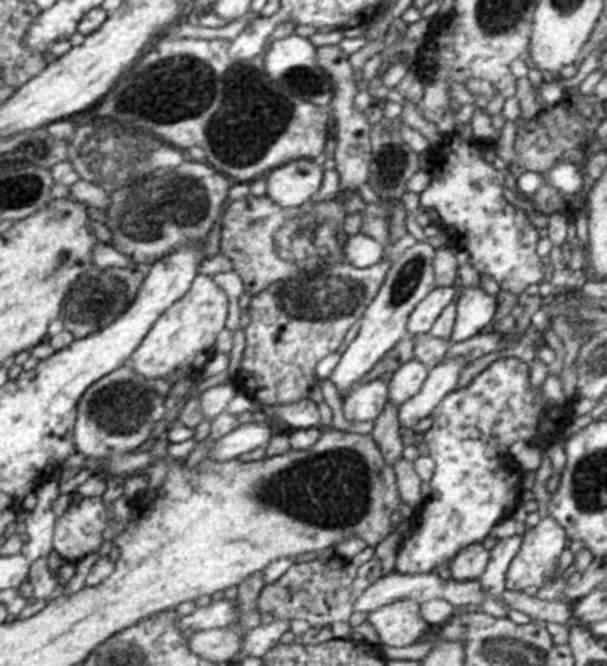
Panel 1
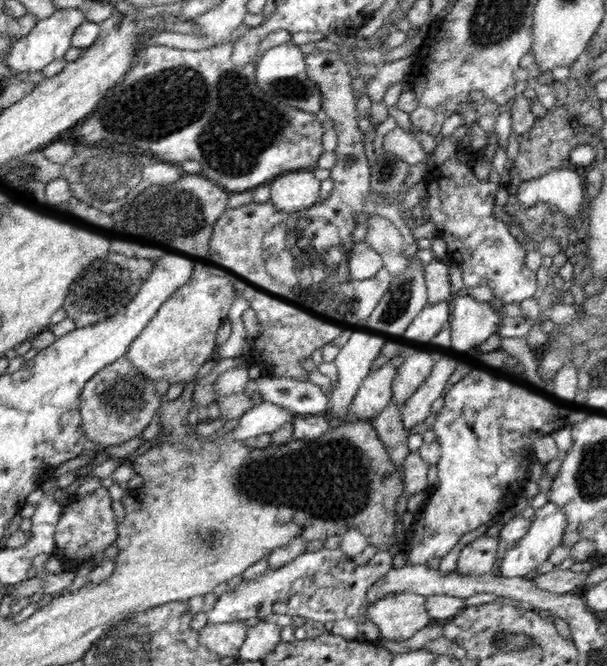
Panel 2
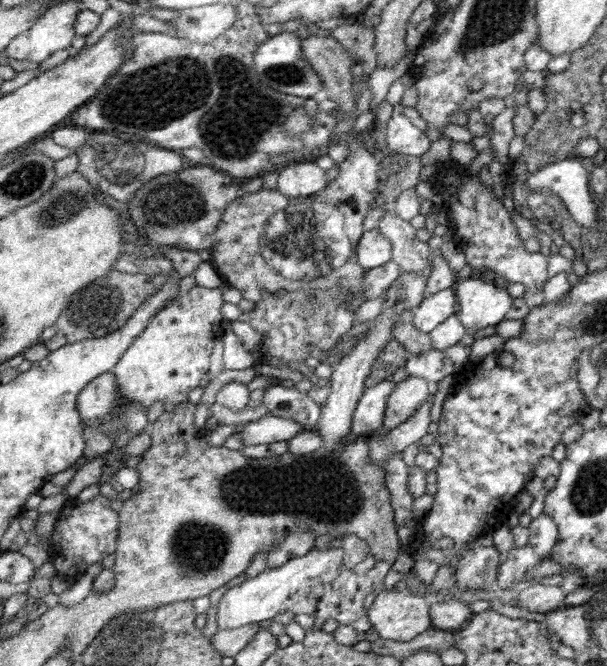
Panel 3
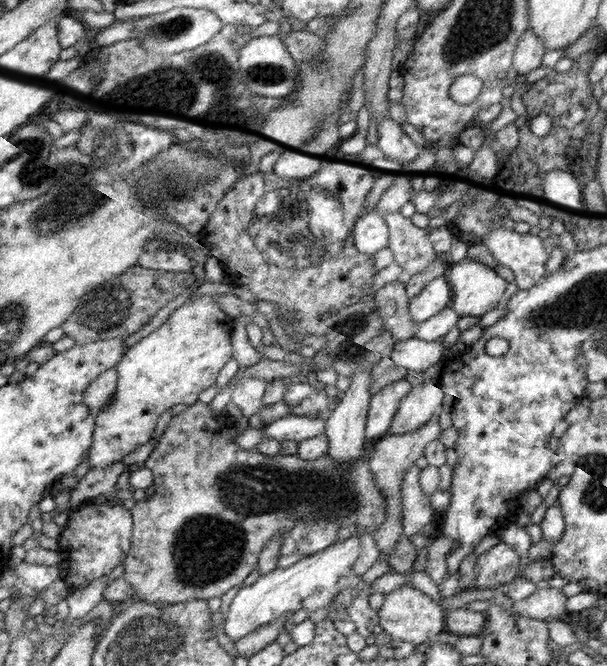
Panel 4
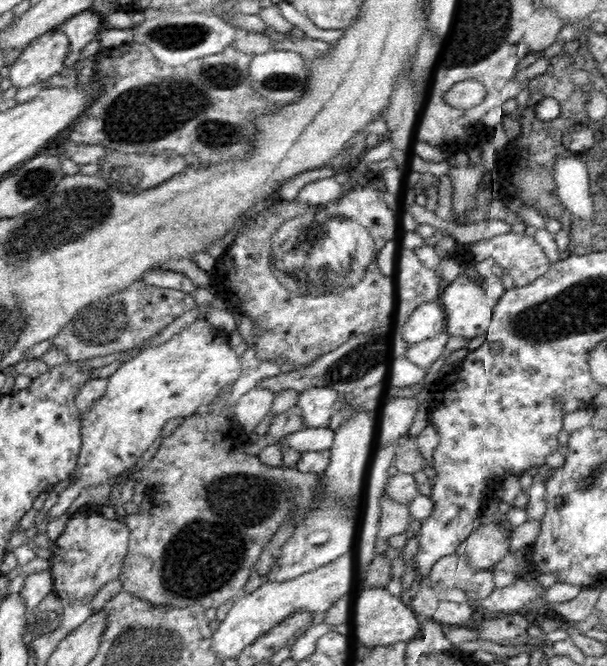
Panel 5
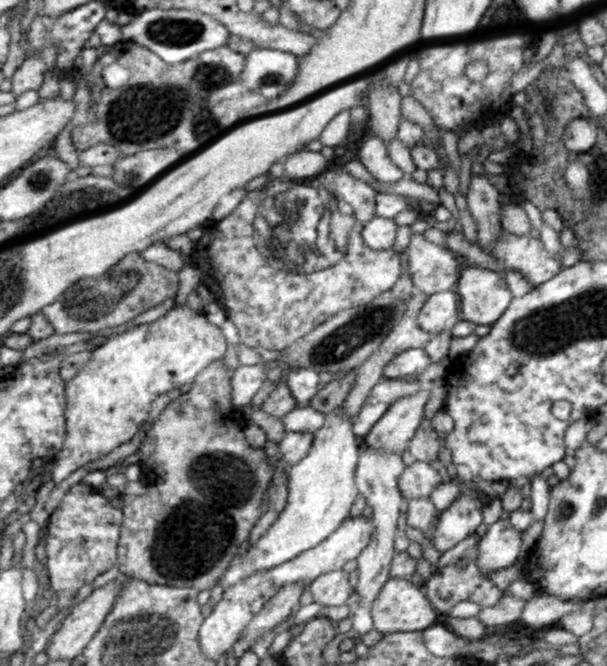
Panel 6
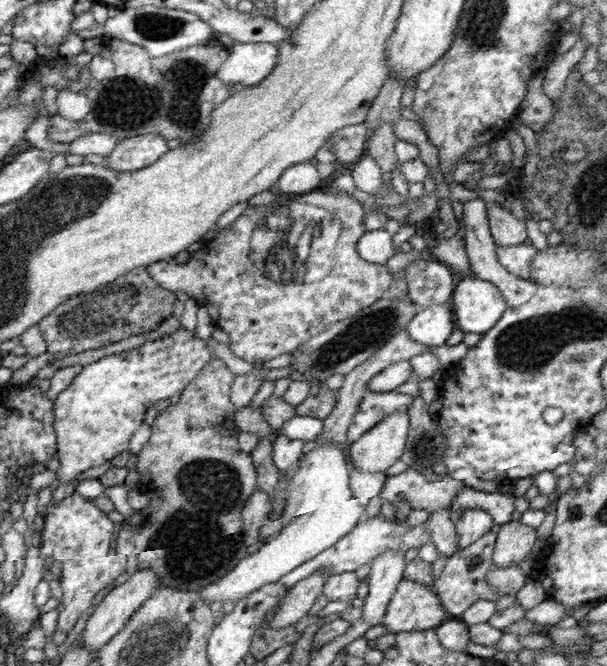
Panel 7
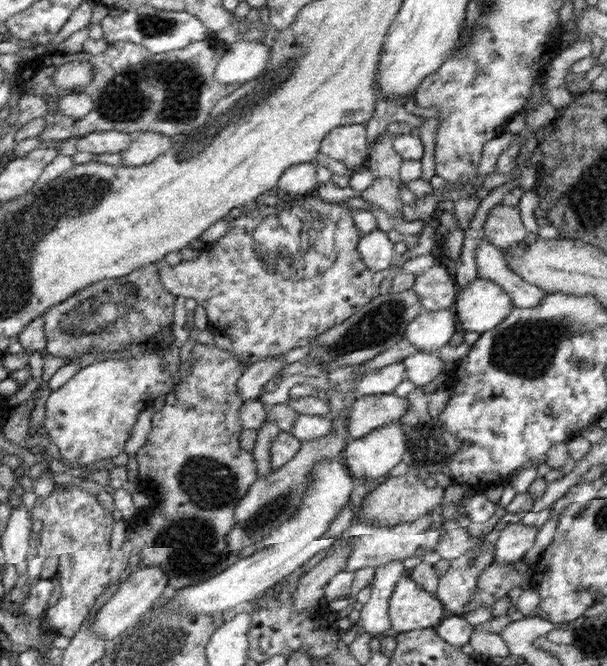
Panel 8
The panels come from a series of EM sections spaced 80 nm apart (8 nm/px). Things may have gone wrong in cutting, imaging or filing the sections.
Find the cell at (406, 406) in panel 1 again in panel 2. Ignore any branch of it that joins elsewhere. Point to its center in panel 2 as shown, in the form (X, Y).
(418, 411)

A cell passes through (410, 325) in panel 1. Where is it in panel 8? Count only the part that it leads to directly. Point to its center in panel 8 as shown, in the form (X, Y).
(432, 330)

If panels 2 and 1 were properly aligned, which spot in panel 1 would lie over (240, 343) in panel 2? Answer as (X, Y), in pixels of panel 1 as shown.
(235, 356)

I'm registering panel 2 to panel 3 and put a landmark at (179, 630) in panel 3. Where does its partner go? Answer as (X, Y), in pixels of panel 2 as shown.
(180, 626)

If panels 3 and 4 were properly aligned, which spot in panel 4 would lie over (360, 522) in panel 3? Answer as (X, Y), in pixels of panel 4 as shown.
(370, 523)

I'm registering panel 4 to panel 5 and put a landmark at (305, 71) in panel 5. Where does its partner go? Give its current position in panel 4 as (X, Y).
(285, 60)

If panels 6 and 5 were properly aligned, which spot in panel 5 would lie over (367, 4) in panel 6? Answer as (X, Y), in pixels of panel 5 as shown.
(373, 4)

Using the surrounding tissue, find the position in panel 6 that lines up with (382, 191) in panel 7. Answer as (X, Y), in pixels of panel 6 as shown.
(388, 177)

